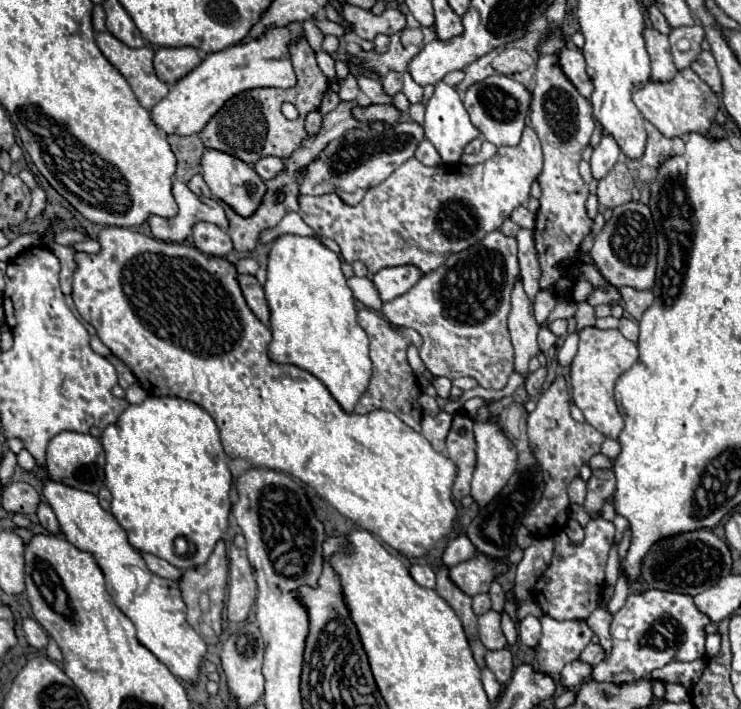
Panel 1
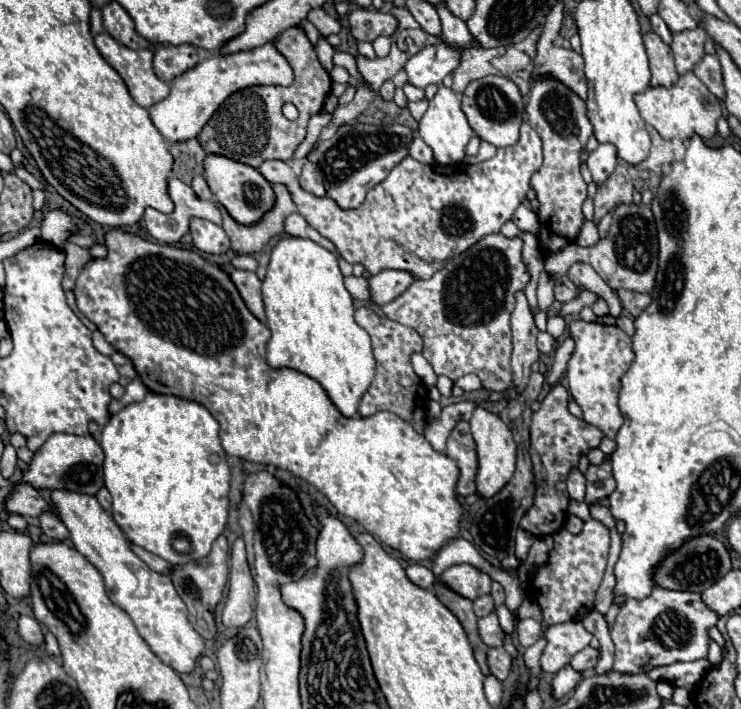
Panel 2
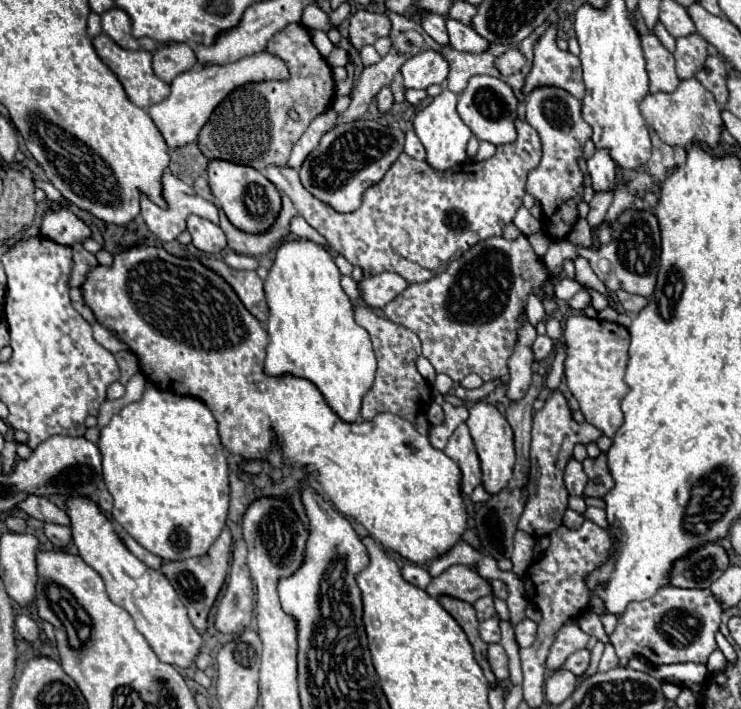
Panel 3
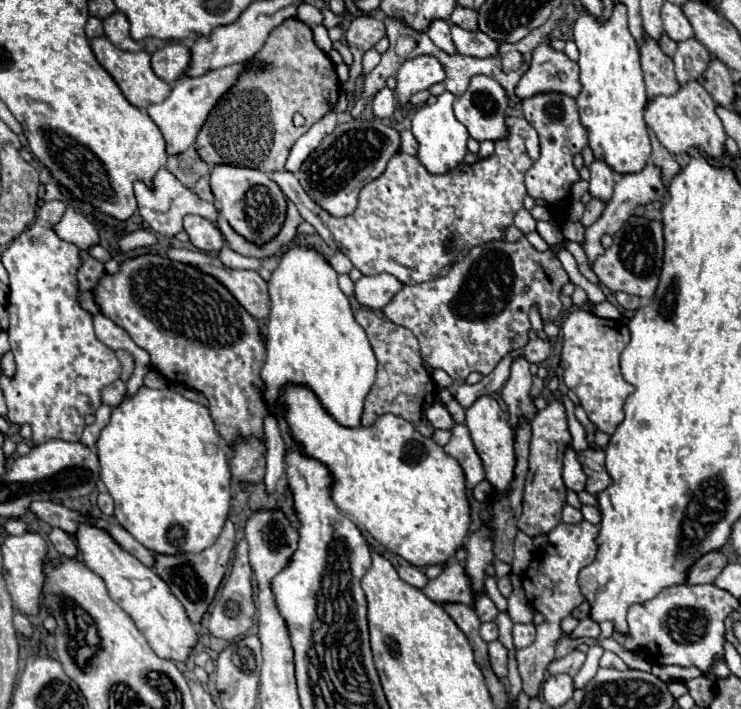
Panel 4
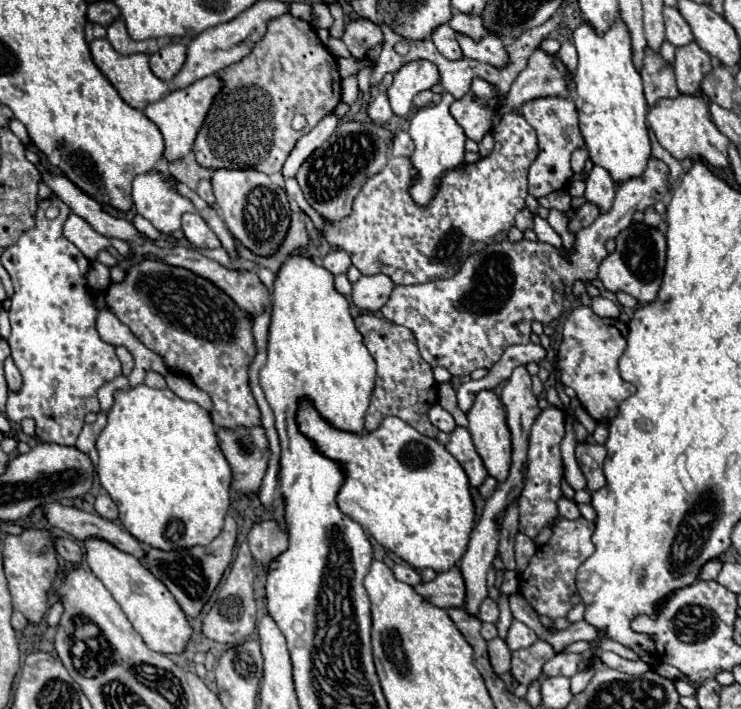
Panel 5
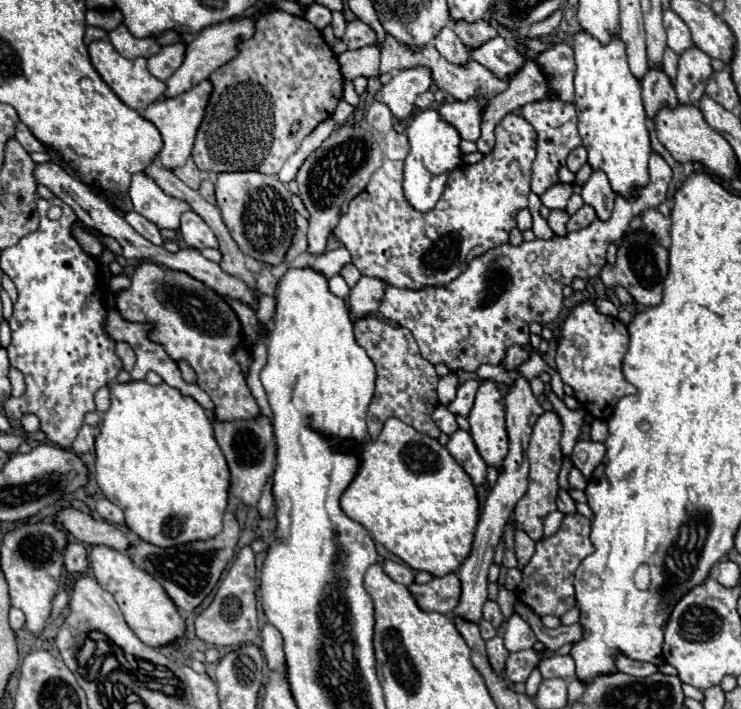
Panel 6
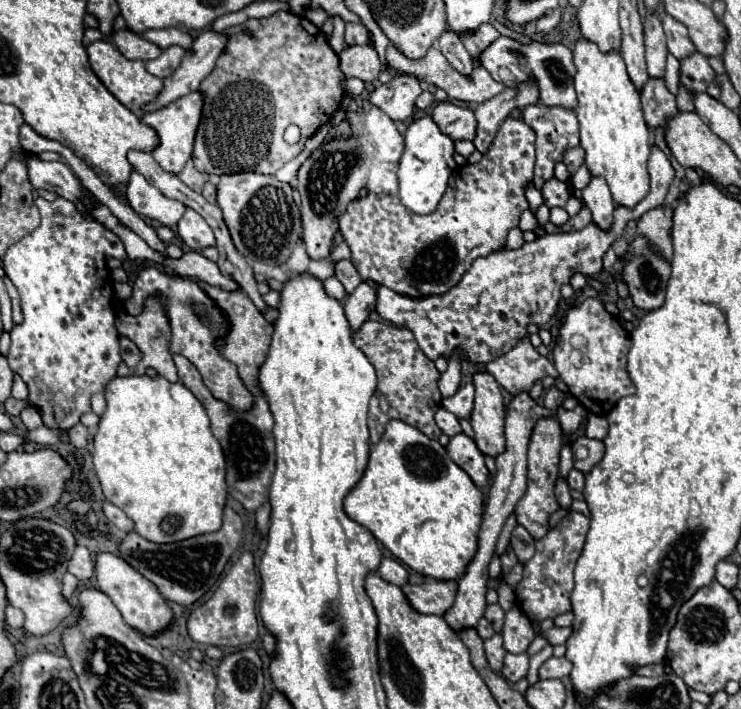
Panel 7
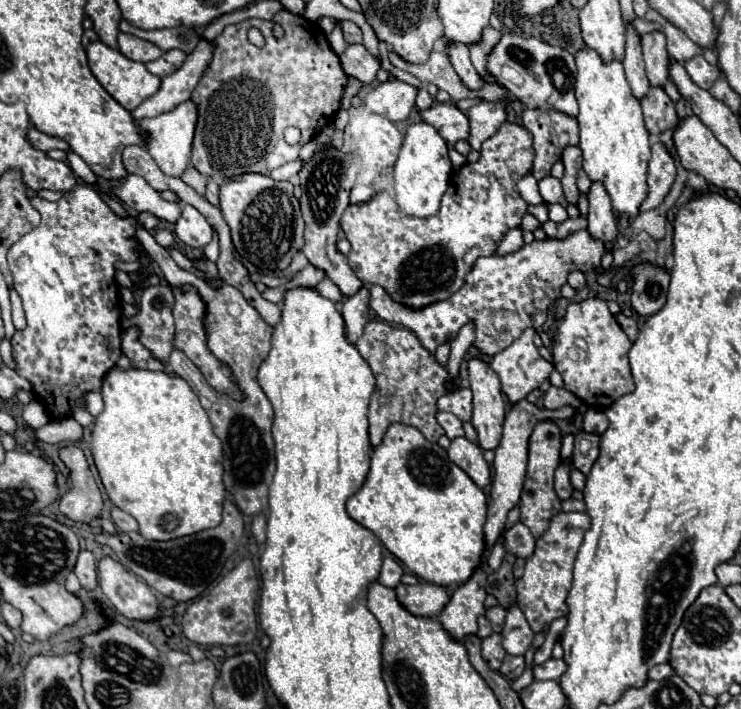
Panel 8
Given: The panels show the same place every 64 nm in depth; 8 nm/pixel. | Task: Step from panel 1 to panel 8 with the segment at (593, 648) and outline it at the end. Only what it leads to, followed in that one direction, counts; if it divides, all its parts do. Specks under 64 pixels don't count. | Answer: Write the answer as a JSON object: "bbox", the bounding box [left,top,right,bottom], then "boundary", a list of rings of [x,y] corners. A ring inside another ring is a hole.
{"bbox":[534,658,568,680],"boundary":[[[550,658],[542,666],[534,668],[534,680],[560,680],[560,676],[566,672],[568,664],[564,660]]]}

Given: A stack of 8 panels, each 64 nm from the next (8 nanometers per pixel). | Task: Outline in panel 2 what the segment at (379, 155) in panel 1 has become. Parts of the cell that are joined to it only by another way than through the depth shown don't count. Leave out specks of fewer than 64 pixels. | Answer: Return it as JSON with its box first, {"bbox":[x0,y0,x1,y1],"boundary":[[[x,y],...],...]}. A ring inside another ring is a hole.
{"bbox":[300,124,414,208],"boundary":[[[356,124],[342,126],[340,132],[320,142],[318,150],[308,156],[300,174],[300,186],[314,196],[328,196],[342,208],[358,208],[370,188],[380,184],[388,172],[408,156],[414,130],[400,124]]]}

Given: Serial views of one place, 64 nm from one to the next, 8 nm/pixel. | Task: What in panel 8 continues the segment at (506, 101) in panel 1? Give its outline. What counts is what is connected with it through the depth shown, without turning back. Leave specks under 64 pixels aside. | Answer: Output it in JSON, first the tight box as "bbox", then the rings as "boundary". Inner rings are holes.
{"bbox":[420,102,468,147],"boundary":[[[438,102],[428,110],[420,110],[420,116],[440,132],[440,136],[448,142],[448,147],[453,147],[458,140],[468,140],[468,116],[454,104]]]}

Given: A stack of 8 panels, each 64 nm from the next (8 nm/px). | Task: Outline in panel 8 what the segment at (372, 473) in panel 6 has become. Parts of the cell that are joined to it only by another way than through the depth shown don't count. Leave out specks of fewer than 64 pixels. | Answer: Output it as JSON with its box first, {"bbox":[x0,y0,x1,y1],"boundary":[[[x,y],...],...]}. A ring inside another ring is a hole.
{"bbox":[346,424,486,586],"boundary":[[[390,424],[382,444],[372,450],[370,472],[360,490],[348,498],[346,510],[426,582],[438,586],[464,584],[480,566],[486,494],[448,460],[442,446],[428,442],[412,426]]]}

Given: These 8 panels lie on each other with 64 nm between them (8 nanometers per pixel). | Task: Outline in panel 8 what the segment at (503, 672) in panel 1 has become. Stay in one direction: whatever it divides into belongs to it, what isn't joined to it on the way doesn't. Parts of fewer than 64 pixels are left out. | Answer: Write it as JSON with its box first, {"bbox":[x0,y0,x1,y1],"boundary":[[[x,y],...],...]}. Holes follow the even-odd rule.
{"bbox":[482,634,506,670],"boundary":[[[492,634],[492,636],[482,640],[482,656],[484,656],[484,660],[488,662],[488,666],[492,670],[500,668],[502,660],[506,656],[506,652],[502,648],[502,636],[500,634]]]}

